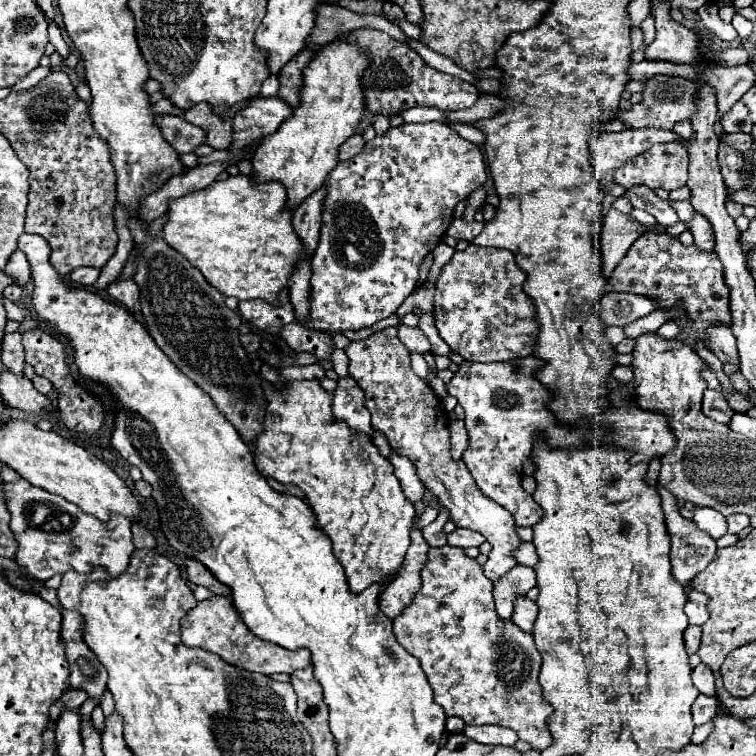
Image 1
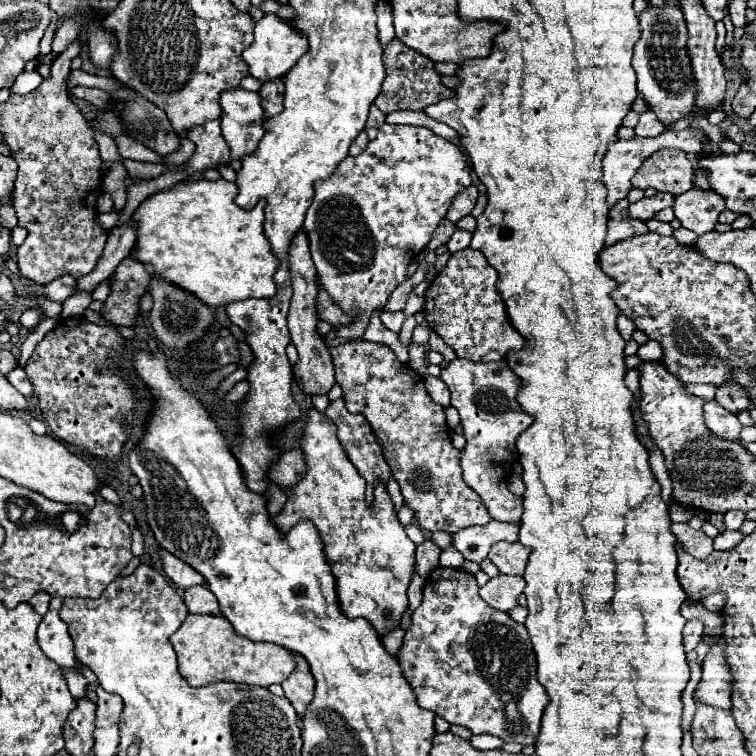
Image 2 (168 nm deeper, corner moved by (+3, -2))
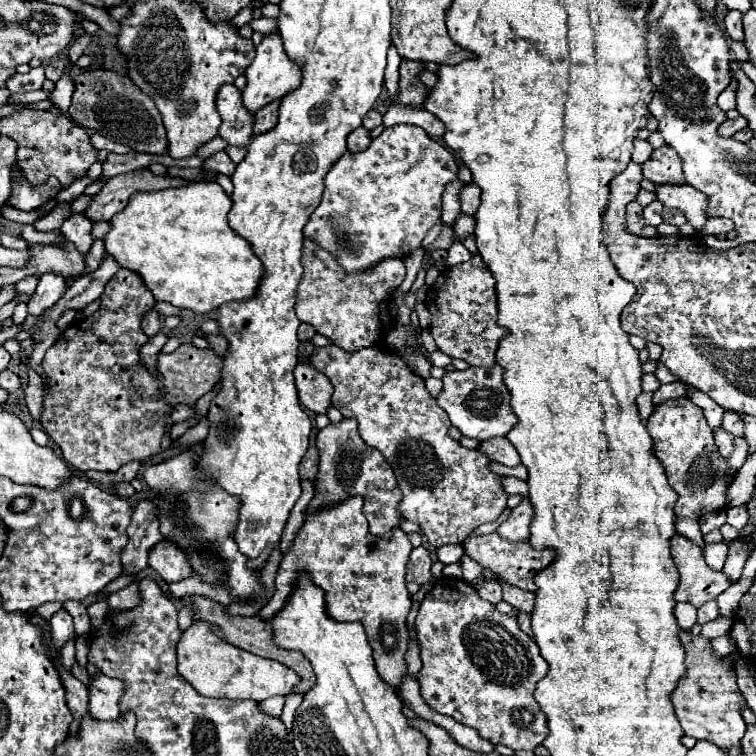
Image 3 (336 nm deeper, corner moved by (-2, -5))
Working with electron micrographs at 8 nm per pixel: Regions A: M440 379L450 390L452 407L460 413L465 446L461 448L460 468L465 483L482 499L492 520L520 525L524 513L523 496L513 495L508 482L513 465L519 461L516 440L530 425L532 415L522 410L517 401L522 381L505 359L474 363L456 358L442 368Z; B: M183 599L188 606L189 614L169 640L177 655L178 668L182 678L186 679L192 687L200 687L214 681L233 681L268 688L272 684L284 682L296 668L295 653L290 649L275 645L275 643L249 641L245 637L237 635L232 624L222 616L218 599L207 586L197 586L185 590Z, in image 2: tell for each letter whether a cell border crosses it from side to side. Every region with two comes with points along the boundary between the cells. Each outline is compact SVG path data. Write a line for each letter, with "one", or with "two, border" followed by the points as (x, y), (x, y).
A: one
B: two, border (189, 613), (206, 612), (220, 614)

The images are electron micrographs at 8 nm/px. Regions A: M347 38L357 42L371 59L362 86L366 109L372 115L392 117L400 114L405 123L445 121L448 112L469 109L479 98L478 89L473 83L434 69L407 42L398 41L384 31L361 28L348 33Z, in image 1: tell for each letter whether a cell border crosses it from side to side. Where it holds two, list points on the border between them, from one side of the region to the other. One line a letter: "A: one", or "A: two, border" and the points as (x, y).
A: two, border (447, 112), (429, 105), (418, 105), (406, 108), (399, 113)

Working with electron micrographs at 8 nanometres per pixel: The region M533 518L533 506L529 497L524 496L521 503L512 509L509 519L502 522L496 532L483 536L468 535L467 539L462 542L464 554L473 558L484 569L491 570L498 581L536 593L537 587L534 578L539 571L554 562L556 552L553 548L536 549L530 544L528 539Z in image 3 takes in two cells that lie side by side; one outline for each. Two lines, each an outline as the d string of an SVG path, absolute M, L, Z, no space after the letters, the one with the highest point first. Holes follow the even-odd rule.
M524 496L521 503L513 508L509 519L500 524L496 532L502 538L511 541L528 540L531 522L534 518L534 509L528 496Z
M497 532L483 536L468 535L462 545L464 554L467 554L471 559L473 558L484 569L491 570L491 573L498 581L533 593L536 593L537 589L534 582L536 574L550 566L556 557L556 552L553 548L536 549L533 548L533 545L528 540L507 540L499 536Z

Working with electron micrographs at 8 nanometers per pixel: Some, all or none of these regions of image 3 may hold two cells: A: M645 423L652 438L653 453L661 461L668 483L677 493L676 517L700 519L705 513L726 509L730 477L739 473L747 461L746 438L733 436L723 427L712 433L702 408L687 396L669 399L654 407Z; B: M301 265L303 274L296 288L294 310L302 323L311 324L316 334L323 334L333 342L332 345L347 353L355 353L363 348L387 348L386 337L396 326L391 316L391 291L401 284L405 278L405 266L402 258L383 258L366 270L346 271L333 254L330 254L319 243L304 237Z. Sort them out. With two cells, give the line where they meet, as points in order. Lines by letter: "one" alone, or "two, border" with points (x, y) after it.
A: two, border (714, 433), (715, 449), (723, 459), (729, 477)
B: one

